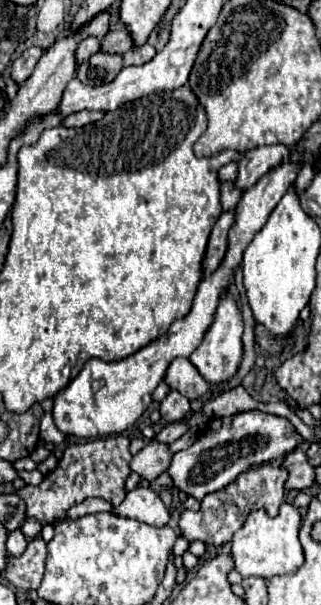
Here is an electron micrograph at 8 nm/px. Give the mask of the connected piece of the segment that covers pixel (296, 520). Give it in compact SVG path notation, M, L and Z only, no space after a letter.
M282 503L280 513L276 517L268 517L264 509L252 511L230 541L232 545L230 555L234 559L234 569L242 577L274 577L296 571L304 563L302 545L298 541L300 523L302 517L298 509L290 503Z

